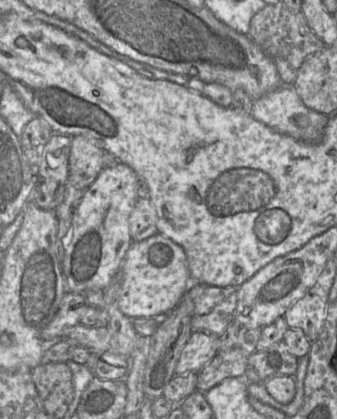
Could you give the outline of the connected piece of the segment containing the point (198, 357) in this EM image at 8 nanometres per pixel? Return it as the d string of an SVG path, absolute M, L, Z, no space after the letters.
M201 331L192 332L180 353L175 373L198 373L218 353L218 337Z

